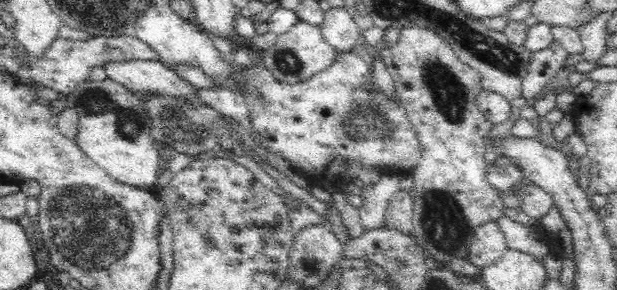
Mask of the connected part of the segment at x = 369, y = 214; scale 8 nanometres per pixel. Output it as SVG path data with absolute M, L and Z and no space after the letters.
M384 172L374 185L364 186L359 193L363 205L359 208L362 227L367 230L381 228L392 195L399 190L399 179L395 173Z

